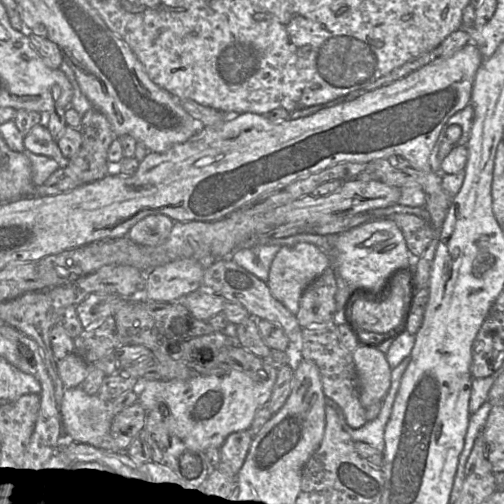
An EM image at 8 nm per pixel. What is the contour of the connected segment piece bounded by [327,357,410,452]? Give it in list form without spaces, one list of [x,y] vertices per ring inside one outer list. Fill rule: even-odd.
[[[409,357],[405,358],[398,366],[392,369],[391,385],[382,402],[379,415],[374,420],[367,421],[362,427],[358,429],[349,426],[341,407],[332,399],[327,398],[327,404],[336,410],[342,428],[350,435],[354,442],[364,442],[380,450],[381,452],[384,452],[384,430],[391,415],[392,406],[399,390],[401,378],[409,362]]]

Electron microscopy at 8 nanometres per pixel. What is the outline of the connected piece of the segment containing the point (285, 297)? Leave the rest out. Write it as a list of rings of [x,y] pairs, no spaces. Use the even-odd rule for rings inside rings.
[[[312,243],[282,246],[270,265],[269,277],[266,284],[273,297],[281,302],[296,317],[303,292],[330,266],[330,257]]]

